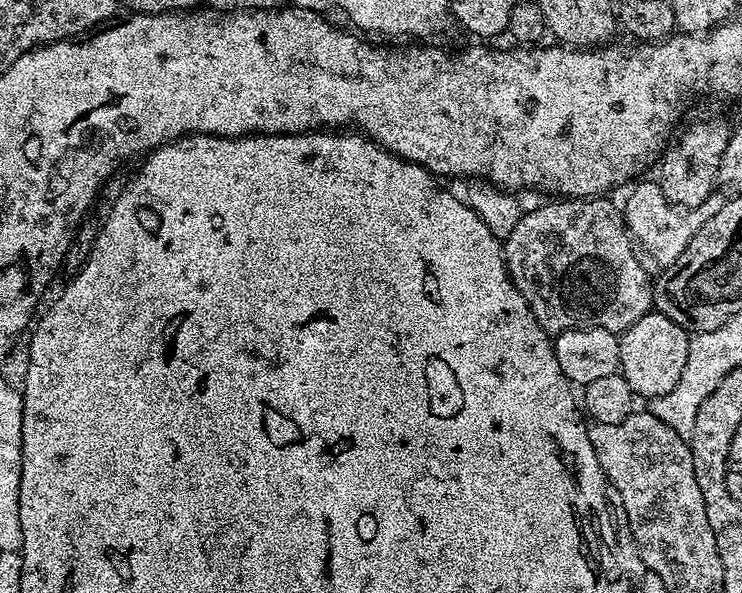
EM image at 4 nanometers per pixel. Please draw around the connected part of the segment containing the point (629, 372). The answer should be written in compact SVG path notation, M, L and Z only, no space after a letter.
M658 311L647 312L634 326L630 326L620 336L620 375L630 382L630 390L637 397L655 398L665 396L678 386L682 370L688 357L690 334L678 322L670 322L666 314Z

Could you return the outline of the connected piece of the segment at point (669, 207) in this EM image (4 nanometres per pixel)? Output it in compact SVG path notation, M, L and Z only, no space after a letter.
M655 179L643 180L631 185L632 193L629 194L628 201L622 204L624 227L628 229L629 236L638 245L639 251L645 257L652 256L653 262L658 266L657 269L663 270L680 257L686 246L690 246L694 234L698 234L698 230L702 230L702 226L710 222L710 218L714 218L718 210L722 210L725 197L713 194L697 208L685 210L669 202Z

